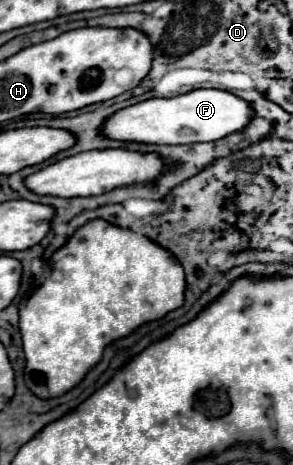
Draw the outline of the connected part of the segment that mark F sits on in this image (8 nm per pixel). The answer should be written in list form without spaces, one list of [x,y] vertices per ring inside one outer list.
[[[194,89],[170,99],[146,99],[116,111],[100,125],[100,135],[114,141],[134,141],[146,145],[180,145],[196,141],[216,141],[246,127],[252,109],[240,97],[218,89]]]

